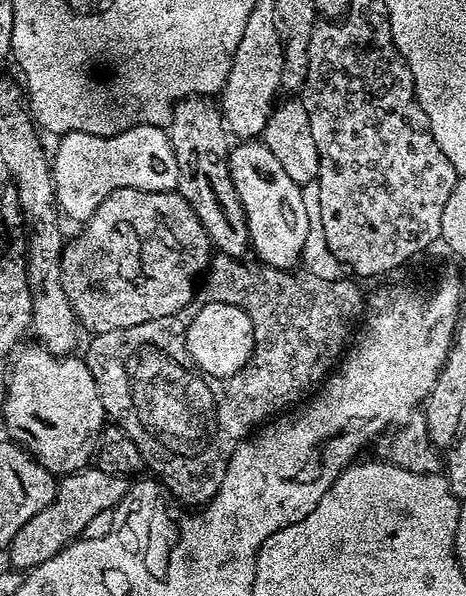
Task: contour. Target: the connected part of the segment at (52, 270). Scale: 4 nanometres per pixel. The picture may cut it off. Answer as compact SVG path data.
M55 232L31 234L31 257L25 260L27 281L31 291L31 323L33 332L40 336L42 347L55 355L70 355L79 344L79 328L76 311L62 286L62 266L60 256L65 245L65 236L55 236Z

